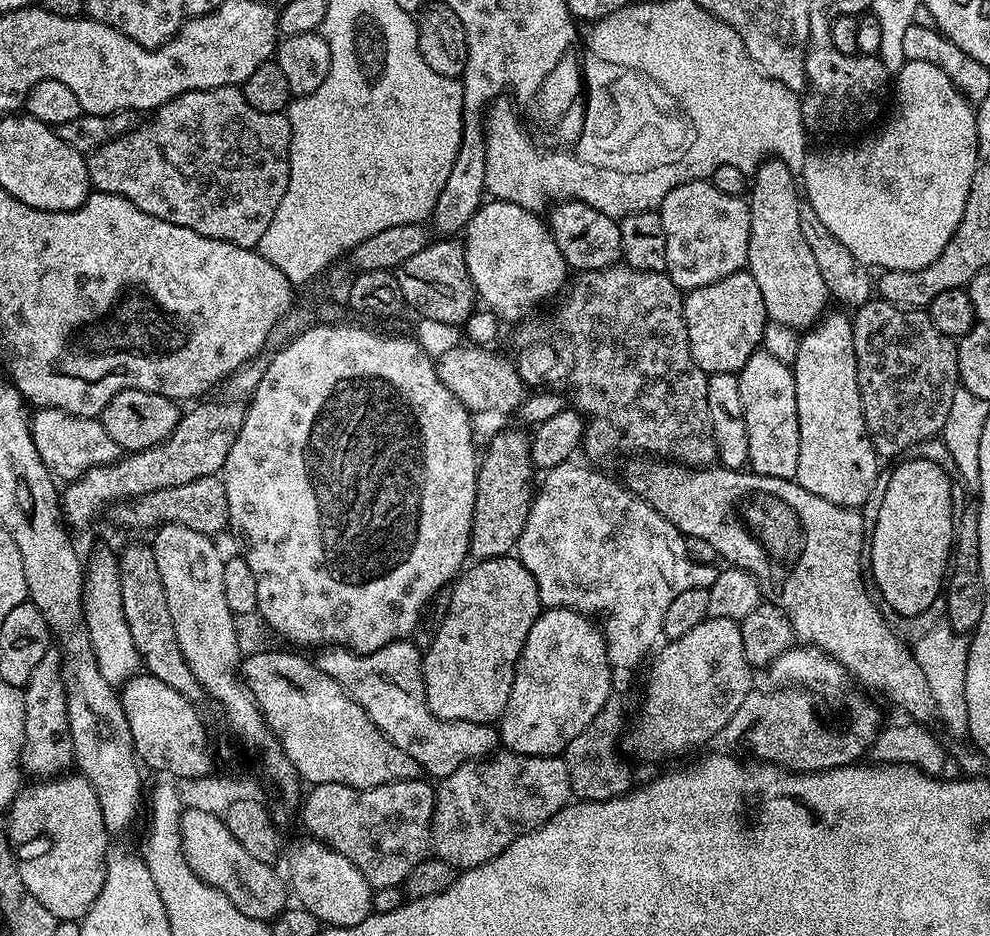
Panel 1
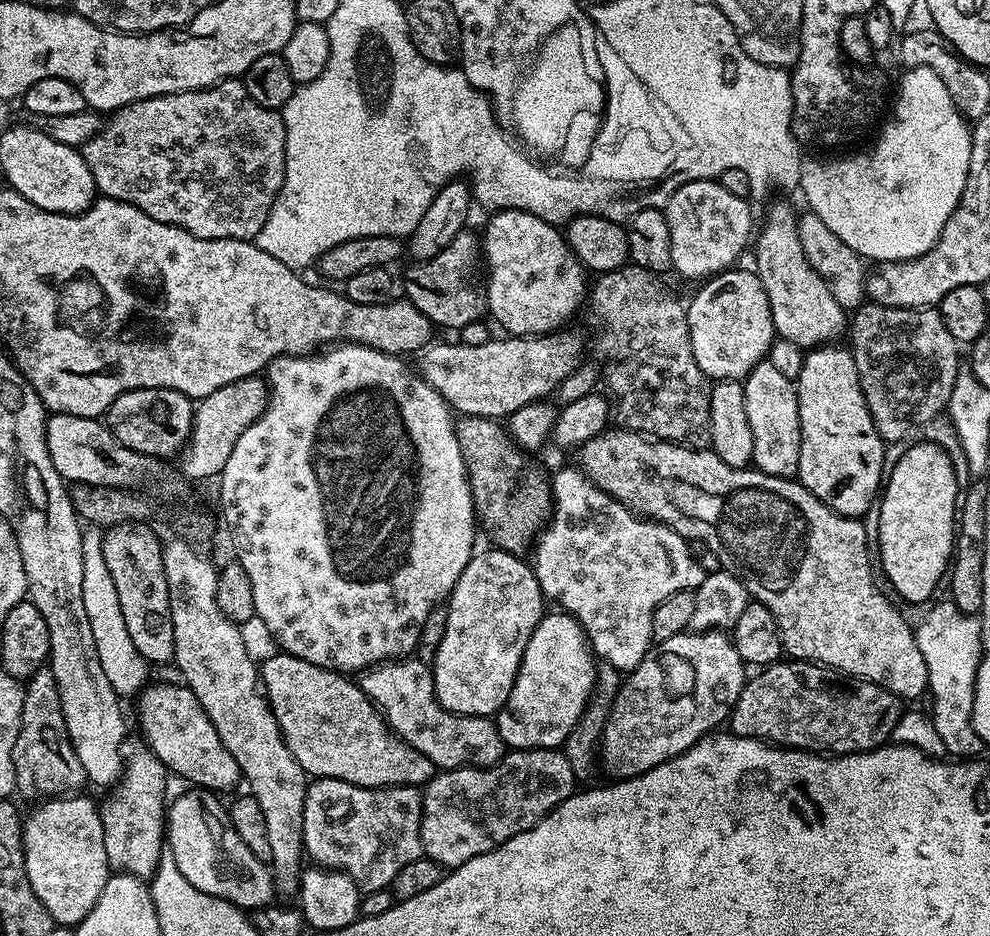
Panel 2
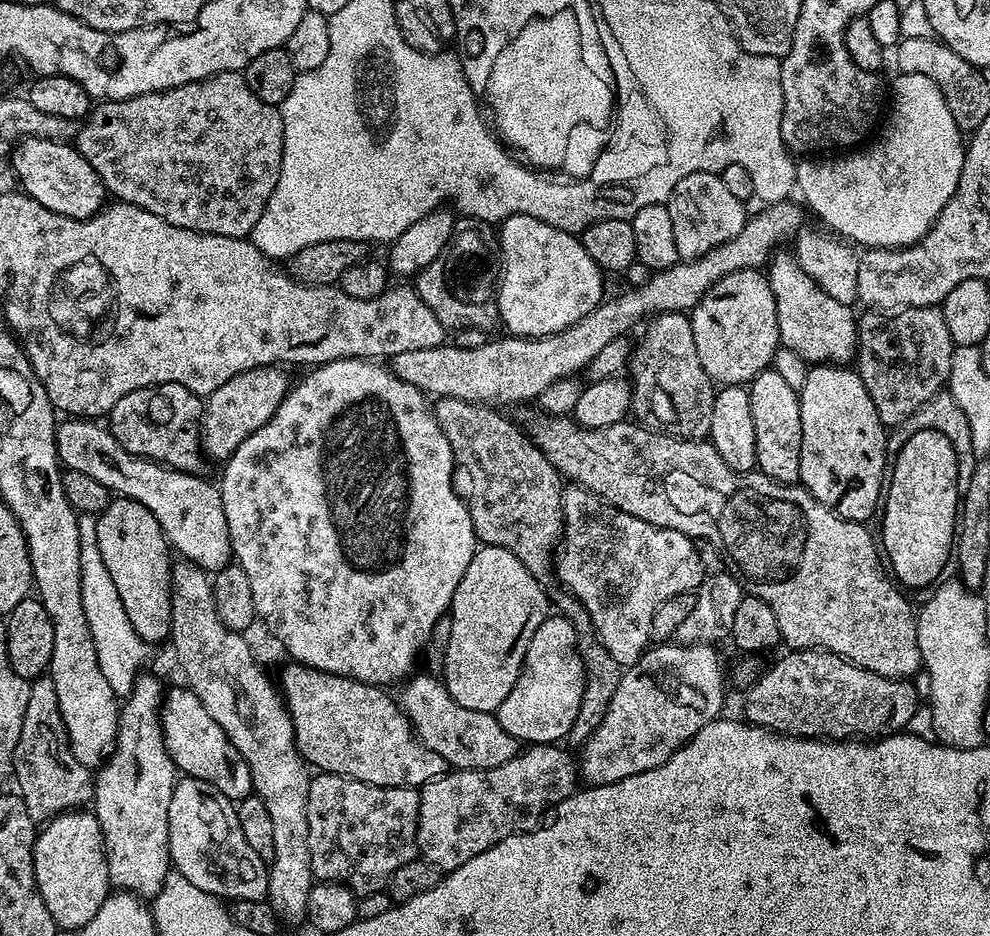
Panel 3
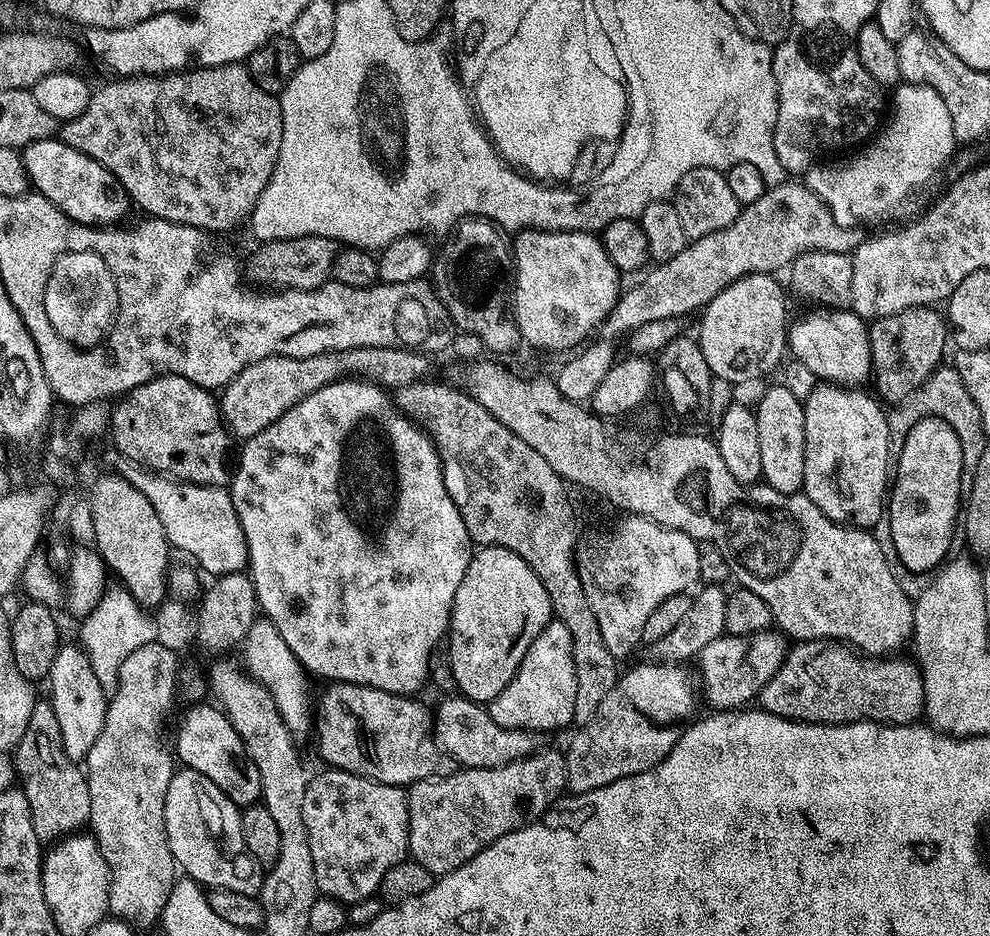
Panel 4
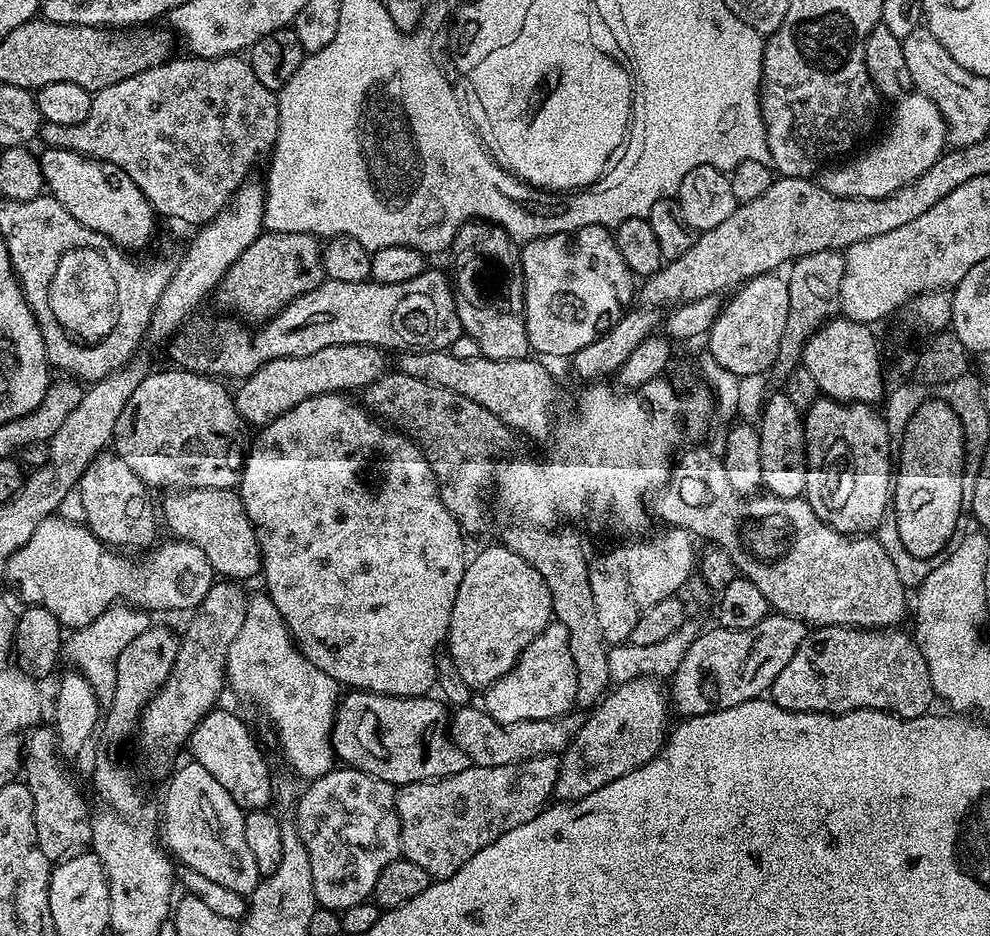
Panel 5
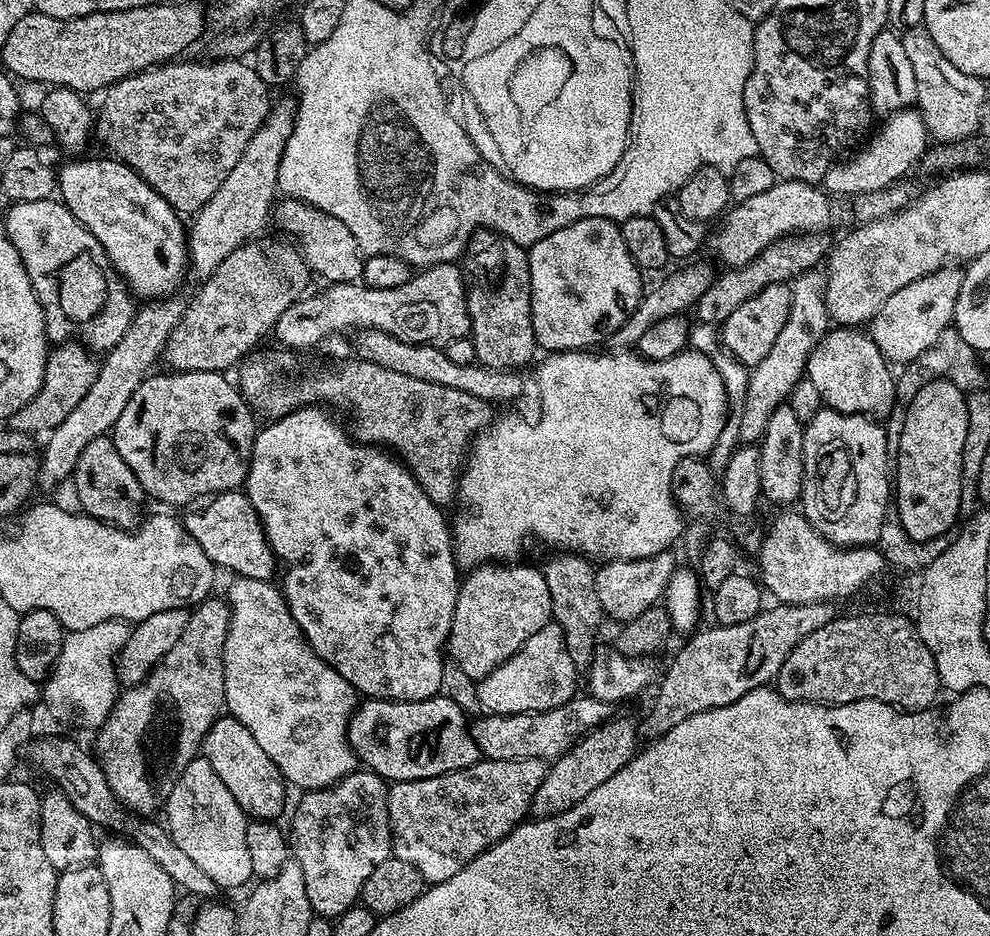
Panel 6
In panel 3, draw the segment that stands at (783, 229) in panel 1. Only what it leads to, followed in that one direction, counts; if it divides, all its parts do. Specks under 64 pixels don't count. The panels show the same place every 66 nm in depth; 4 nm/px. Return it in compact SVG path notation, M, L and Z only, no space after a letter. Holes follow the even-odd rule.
M777 250L772 253L767 265L766 275L770 282L770 290L774 290L774 306L778 306L778 334L783 347L794 350L794 354L799 354L809 366L817 364L838 364L847 365L848 360L857 355L858 345L856 342L856 330L858 327L857 313L852 313L853 309L842 302L834 302L822 286L814 282L804 270L798 266L795 255L791 251Z

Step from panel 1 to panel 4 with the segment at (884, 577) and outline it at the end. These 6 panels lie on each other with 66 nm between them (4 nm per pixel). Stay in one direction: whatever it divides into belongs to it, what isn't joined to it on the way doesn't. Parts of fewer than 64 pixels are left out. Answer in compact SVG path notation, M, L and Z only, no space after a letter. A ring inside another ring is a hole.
M934 416L924 417L924 418L922 418L921 421L918 421L915 426L913 426L913 428L910 430L910 432L908 434L906 434L904 444L901 446L900 457L898 458L897 464L894 467L894 479L891 481L891 484L890 484L890 495L887 497L887 500L886 500L886 524L887 524L887 520L888 520L888 532L890 535L892 535L892 548L893 549L891 548L891 551L894 553L894 556L895 556L894 551L896 551L896 556L898 559L900 559L901 565L899 564L899 567L901 569L903 569L902 567L904 567L904 568L909 568L909 570L912 572L928 572L929 571L928 573L931 573L933 570L939 569L941 567L941 565L943 565L945 563L945 561L947 561L949 559L950 553L948 553L948 551L950 551L952 548L952 535L954 535L955 532L957 535L958 517L961 515L961 512L962 512L962 501L961 501L960 494L959 494L959 480L962 478L962 470L963 470L962 445L959 442L958 434L956 434L954 432L954 430L951 429L950 425L948 425L947 422L945 422L944 420L940 420L938 417L934 417Z

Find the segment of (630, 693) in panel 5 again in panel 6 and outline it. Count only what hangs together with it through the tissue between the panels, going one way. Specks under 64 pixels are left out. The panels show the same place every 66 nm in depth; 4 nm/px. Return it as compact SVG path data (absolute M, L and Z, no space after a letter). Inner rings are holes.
M619 716L605 720L599 728L587 732L570 751L548 764L546 778L542 778L542 786L538 786L532 799L530 812L535 819L545 820L570 810L570 806L578 806L578 802L582 802L582 798L586 798L586 794L590 794L595 788L602 786L602 782L606 782L606 778L618 774L618 770L622 770L622 766L626 766L626 762L632 760L638 751L638 743L636 744L638 724L637 721Z

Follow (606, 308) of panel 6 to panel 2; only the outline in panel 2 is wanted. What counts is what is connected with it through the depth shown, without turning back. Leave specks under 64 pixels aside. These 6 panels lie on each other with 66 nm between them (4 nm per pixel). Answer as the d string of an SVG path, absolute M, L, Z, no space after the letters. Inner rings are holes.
M506 208L491 213L482 231L482 256L486 261L486 308L512 336L530 337L557 331L586 300L586 269L570 250L565 233L529 212Z

